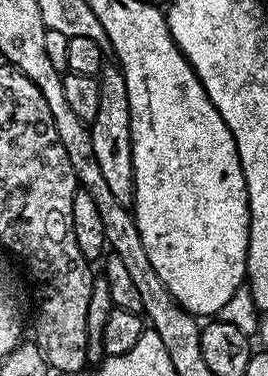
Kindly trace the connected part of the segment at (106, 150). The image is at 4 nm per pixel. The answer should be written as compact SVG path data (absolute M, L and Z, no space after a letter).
M103 63L102 73L97 76L100 86L100 106L96 110L96 118L89 121L92 134L92 151L96 154L96 163L104 174L104 179L112 194L124 205L130 206L134 202L134 159L132 158L132 118L128 106L128 82L124 82L124 74L117 63Z

